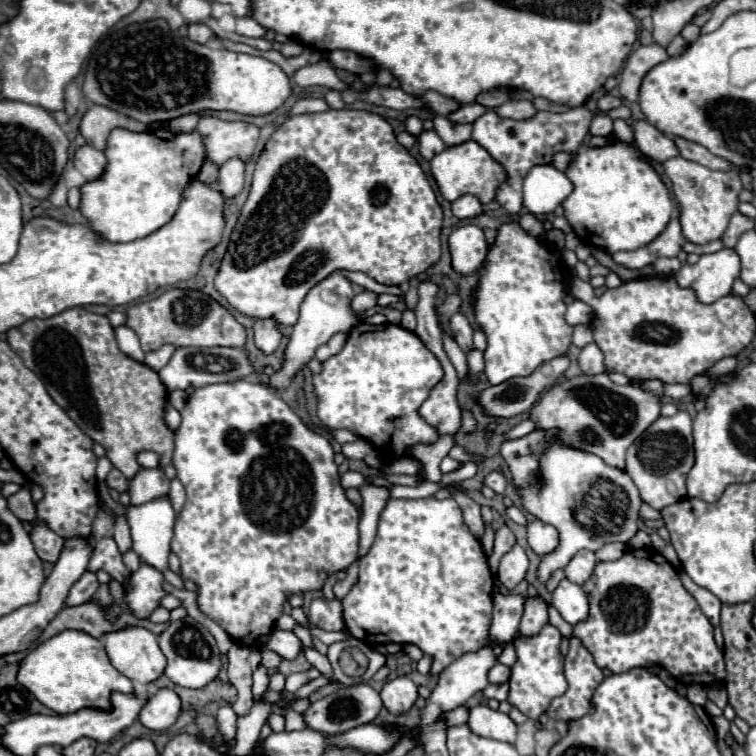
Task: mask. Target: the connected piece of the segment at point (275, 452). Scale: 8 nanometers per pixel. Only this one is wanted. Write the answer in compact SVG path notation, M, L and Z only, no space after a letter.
M235 380L227 384L209 384L197 388L185 408L181 410L181 426L175 430L175 450L173 450L173 466L177 470L177 478L183 482L187 492L187 502L177 516L175 536L171 540L171 552L179 556L181 562L181 578L193 580L199 584L199 610L215 620L225 632L229 632L235 640L257 646L259 636L269 634L275 628L275 618L283 612L283 602L291 594L303 594L307 590L321 590L327 576L343 570L359 556L359 512L345 496L345 490L339 484L337 464L333 462L333 448L329 440L321 434L315 434L301 422L301 418L279 398L275 390L265 384L253 384L247 380Z

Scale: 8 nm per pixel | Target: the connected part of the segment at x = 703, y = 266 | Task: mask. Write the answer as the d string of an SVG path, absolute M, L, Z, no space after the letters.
M723 248L715 254L703 254L695 264L683 264L675 272L675 280L681 288L691 288L701 304L713 304L715 300L731 294L731 286L739 276L739 256L735 250Z

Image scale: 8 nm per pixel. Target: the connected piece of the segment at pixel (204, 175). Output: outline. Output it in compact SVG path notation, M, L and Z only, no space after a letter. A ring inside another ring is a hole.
M203 162L197 178L205 184L211 184L211 182L217 182L217 172L219 172L217 166L211 166L211 162Z

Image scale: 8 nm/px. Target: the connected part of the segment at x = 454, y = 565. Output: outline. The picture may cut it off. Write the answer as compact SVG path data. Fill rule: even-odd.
M429 496L429 498L423 498L423 500L387 500L383 512L379 514L377 536L375 536L369 552L363 558L359 558L357 584L353 584L349 594L341 600L343 620L345 620L345 628L349 630L349 634L353 634L355 638L359 638L367 644L397 642L397 644L415 644L415 646L419 646L427 656L433 658L433 666L431 666L433 676L437 676L439 670L447 668L455 658L459 658L467 650L475 650L475 646L479 646L479 642L483 642L483 634L487 634L487 622L491 622L491 602L493 602L493 576L489 572L487 556L485 556L479 540L473 538L473 534L463 524L463 512L461 512L457 502L453 498L437 500L435 496Z

